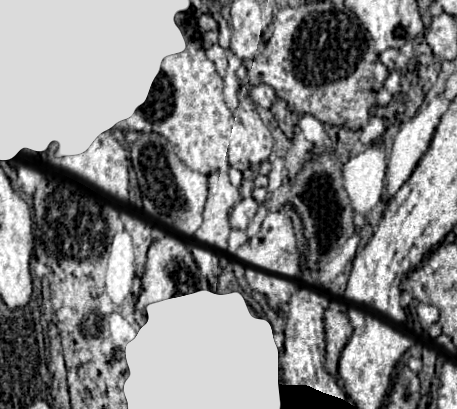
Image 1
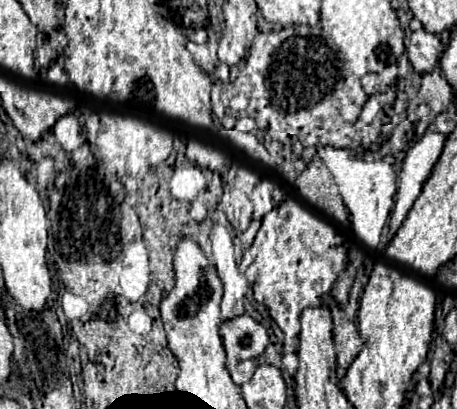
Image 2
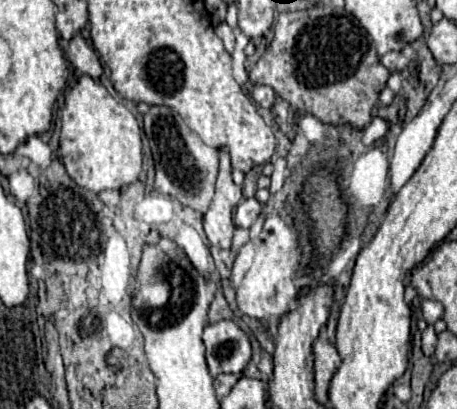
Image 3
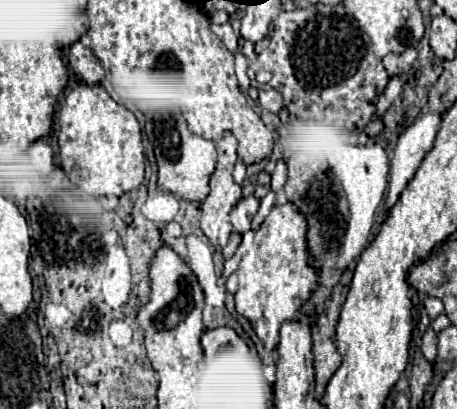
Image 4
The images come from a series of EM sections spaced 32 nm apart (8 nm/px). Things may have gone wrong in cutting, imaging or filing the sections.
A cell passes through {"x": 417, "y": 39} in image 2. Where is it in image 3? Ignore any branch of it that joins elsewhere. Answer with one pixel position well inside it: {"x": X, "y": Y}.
{"x": 444, "y": 44}

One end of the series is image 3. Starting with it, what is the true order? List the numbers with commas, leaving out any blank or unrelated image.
3, 1, 4, 2

